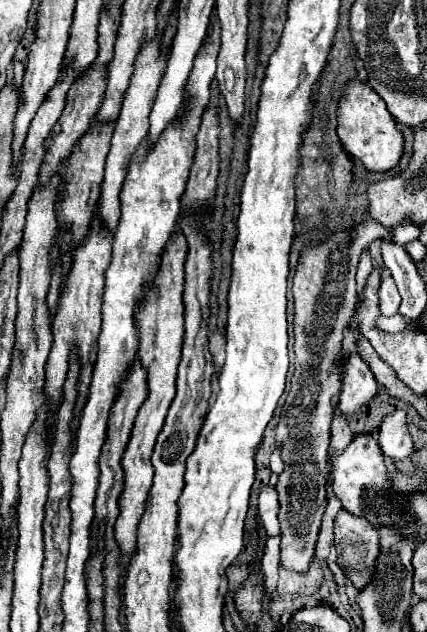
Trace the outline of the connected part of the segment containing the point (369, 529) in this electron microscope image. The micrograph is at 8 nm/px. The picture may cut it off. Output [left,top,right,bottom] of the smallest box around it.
[334,511,378,589]

